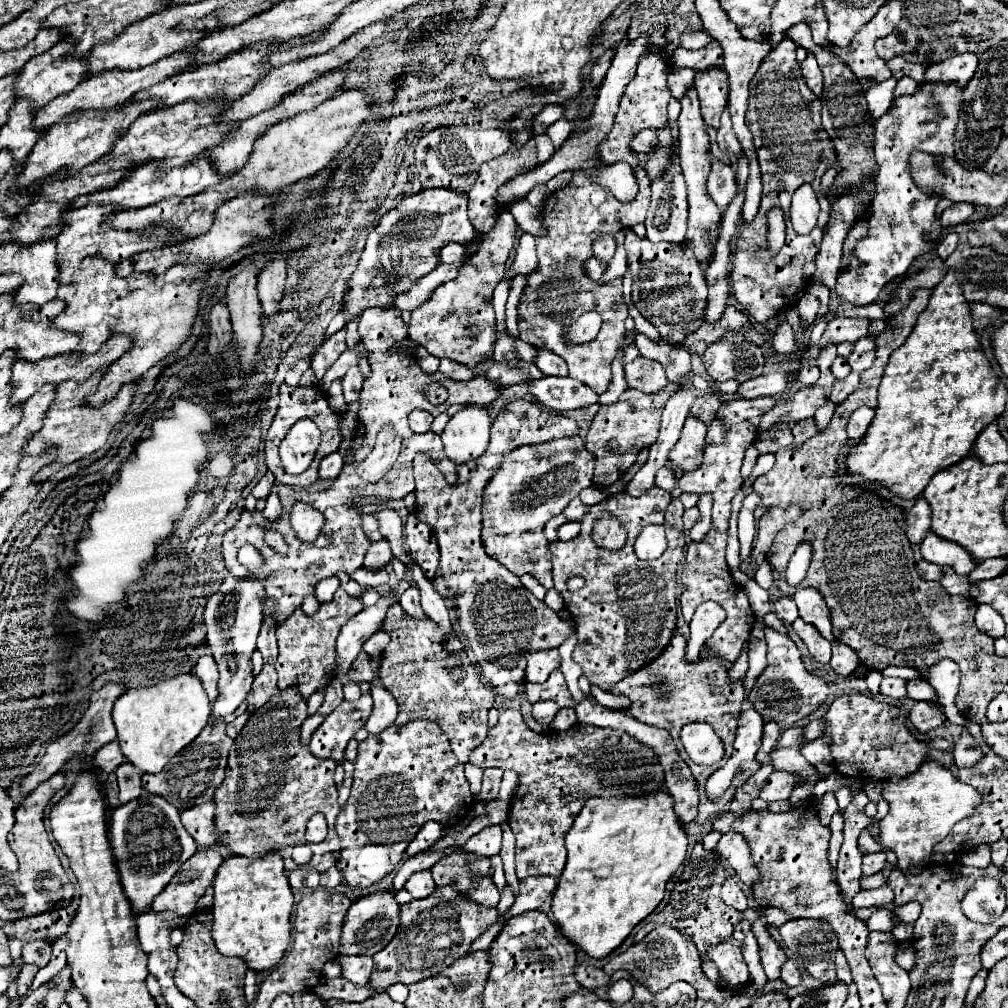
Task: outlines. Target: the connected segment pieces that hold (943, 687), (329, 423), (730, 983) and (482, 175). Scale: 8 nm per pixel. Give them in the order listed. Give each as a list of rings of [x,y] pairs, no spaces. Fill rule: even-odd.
[[[945,658],[945,660],[939,660],[937,664],[929,666],[925,670],[925,674],[921,674],[937,692],[937,702],[943,704],[945,708],[945,716],[949,722],[953,724],[965,724],[965,716],[957,710],[955,706],[955,696],[957,696],[957,688],[959,688],[959,666]]]
[[[283,384],[283,386],[279,388],[279,410],[277,410],[277,414],[275,414],[273,422],[271,422],[271,428],[267,430],[267,438],[265,438],[265,464],[267,464],[267,468],[275,474],[275,480],[279,480],[281,484],[301,486],[301,488],[307,488],[309,484],[313,484],[313,482],[317,480],[317,466],[319,466],[319,462],[321,462],[327,454],[337,452],[339,442],[343,440],[339,422],[341,422],[341,414],[331,412],[331,406],[327,404],[327,396],[325,396],[325,392],[323,392],[321,388],[317,388],[317,386],[311,386],[311,388],[305,388],[305,386],[289,388],[287,384]],[[299,418],[311,418],[311,420],[319,426],[319,430],[321,430],[321,444],[319,444],[319,448],[317,448],[317,454],[315,454],[315,458],[313,458],[313,464],[311,464],[303,474],[293,476],[293,474],[287,474],[287,472],[283,470],[279,458],[275,458],[275,446],[279,446],[279,442],[281,442],[281,438],[287,434],[289,426],[291,426],[295,420],[299,420]]]
[[[723,940],[723,944],[717,944],[715,948],[707,948],[707,958],[715,962],[719,970],[719,988],[731,994],[741,994],[749,986],[749,970],[743,962],[741,948],[731,942]]]
[[[529,138],[529,142],[525,142],[523,146],[511,144],[511,148],[503,156],[497,156],[495,160],[489,160],[487,164],[481,164],[481,168],[477,172],[477,178],[475,178],[475,182],[473,182],[471,190],[469,190],[469,220],[479,232],[487,234],[495,224],[497,212],[501,212],[503,208],[508,208],[510,205],[496,203],[497,188],[501,184],[505,184],[507,180],[511,180],[513,176],[517,176],[521,172],[527,172],[527,170],[531,170],[535,166],[537,166],[537,148],[535,148],[533,138]]]

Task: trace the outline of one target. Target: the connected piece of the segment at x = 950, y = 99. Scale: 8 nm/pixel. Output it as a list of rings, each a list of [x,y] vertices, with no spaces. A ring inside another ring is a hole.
[[[919,84],[911,96],[899,96],[895,100],[895,108],[875,122],[877,136],[873,150],[879,164],[875,178],[877,190],[871,204],[869,234],[855,246],[863,272],[839,276],[835,284],[835,294],[839,300],[847,300],[855,306],[871,304],[889,280],[903,276],[909,264],[925,254],[941,236],[943,226],[935,212],[941,196],[927,196],[927,192],[919,190],[919,186],[911,180],[909,156],[919,150],[933,156],[955,158],[953,142],[961,106],[963,88],[959,88],[959,84]]]

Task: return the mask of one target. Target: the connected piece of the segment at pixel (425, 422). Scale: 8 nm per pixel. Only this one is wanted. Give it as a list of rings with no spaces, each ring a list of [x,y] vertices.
[[[419,408],[409,414],[409,426],[413,432],[427,432],[431,428],[431,422],[433,422],[433,416]]]

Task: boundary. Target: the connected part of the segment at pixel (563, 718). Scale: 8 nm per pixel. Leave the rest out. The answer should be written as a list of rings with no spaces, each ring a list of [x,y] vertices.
[[[561,708],[555,716],[555,720],[551,720],[549,728],[551,730],[567,730],[571,726],[575,726],[577,722],[577,716],[575,716],[575,710],[573,708]]]

